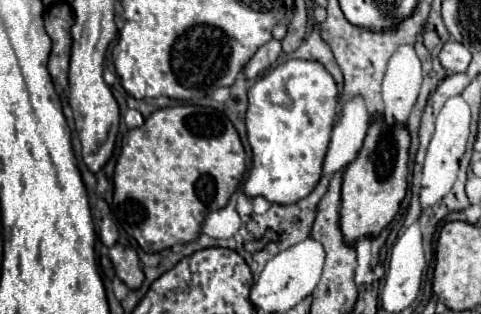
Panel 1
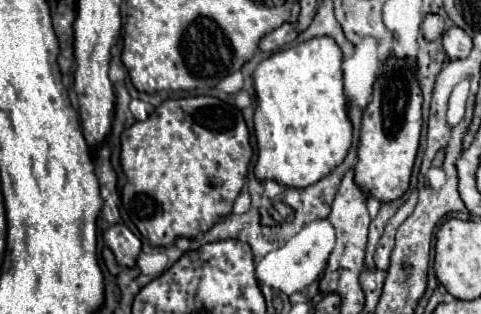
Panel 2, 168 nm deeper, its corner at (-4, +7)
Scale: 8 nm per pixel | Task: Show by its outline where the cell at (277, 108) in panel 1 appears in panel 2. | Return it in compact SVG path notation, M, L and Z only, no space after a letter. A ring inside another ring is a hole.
M330 36L306 40L262 60L254 70L254 88L258 98L254 112L258 162L254 166L254 174L258 180L278 180L290 188L306 188L328 176L328 172L346 158L352 144L352 122L342 84L342 52Z

